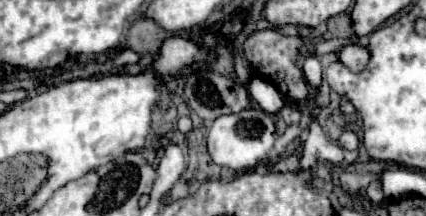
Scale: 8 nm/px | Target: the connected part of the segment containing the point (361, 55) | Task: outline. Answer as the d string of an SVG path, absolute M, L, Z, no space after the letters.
M349 44L349 46L341 48L339 60L341 60L351 72L357 74L357 72L361 72L361 70L367 66L367 62L369 62L369 52L367 52L367 48L361 48L361 46L357 46L357 44Z

